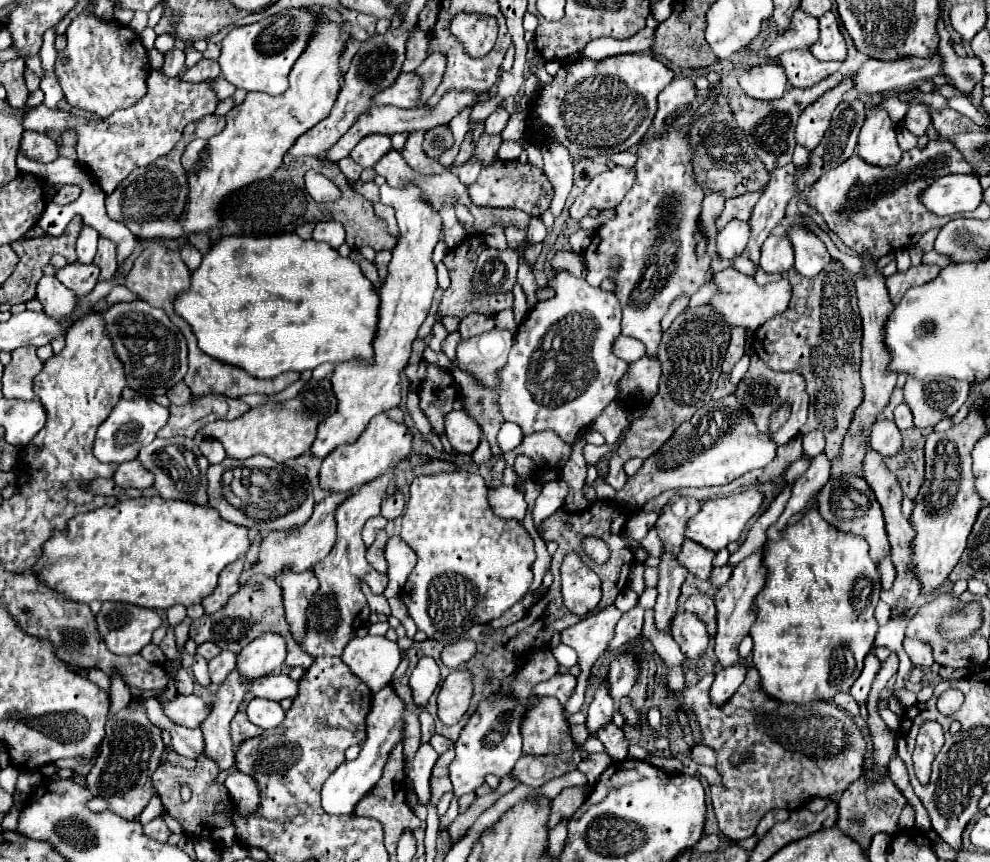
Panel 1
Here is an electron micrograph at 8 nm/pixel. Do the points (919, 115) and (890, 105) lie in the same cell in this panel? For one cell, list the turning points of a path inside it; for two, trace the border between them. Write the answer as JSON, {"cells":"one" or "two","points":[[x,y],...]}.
{"cells":"two","points":[[898,96],[899,99],[903,103],[905,103],[905,105],[908,105],[908,111],[906,112],[903,121]]}

